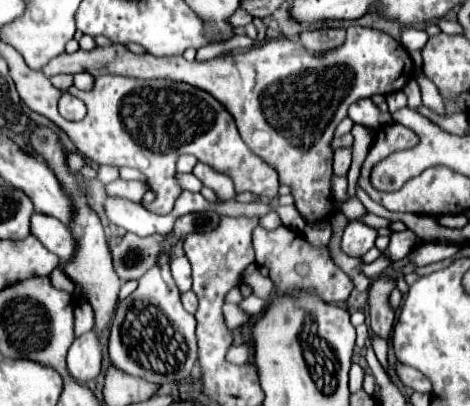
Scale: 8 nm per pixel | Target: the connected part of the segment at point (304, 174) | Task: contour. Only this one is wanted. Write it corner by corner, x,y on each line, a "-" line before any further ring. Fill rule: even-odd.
348,27
346,43
322,55
308,51
302,43
292,41
292,39
272,39
260,47
252,47
246,53
216,57
204,63
186,61
182,55
174,55
174,57
136,55
122,45
108,45
108,47
94,47
92,51
78,49
76,53
60,53
42,69
46,77
58,75
58,73
74,75
80,71
90,71
90,75
94,77
104,75
106,71
106,73
126,75
126,77
136,77
136,79
172,79
172,81
182,81
182,83
208,91
230,111
234,121
238,121
238,131
242,135
242,141
250,147
250,151
254,151
270,167
274,167
280,183
292,189
294,205
304,217
304,221
320,223
320,221
330,219
330,215
336,209
334,197
330,197
332,153
334,153
330,147
330,141
334,137
336,125
348,115
346,111
354,101
362,97
372,97
376,93
388,95
388,93
400,91
414,77
414,63
404,47
396,39
392,39
388,33
382,33
378,29
368,29
368,27

